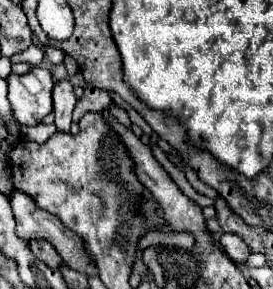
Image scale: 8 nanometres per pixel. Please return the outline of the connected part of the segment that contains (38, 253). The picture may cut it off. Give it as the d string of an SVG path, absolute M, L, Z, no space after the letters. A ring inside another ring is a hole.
M33 239L33 241L29 243L29 247L31 247L33 255L35 255L39 261L43 261L47 267L51 267L51 269L59 269L59 267L61 267L63 261L59 259L59 253L55 251L55 247L51 247L49 243L43 243L43 241Z

